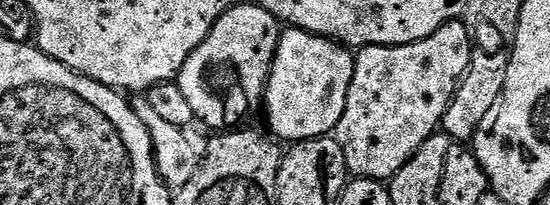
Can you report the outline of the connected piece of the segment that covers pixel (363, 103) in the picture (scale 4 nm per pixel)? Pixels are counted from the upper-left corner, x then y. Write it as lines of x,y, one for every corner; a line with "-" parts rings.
457,20
447,22
426,40
405,46
365,46
355,55
356,67
346,96
346,108
334,131
352,178
390,180
420,151
424,141
437,133
443,123
446,108
472,63
473,53
472,31
463,21

